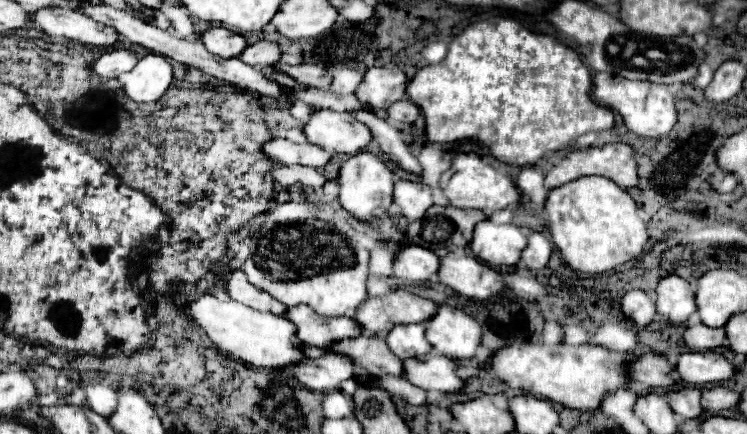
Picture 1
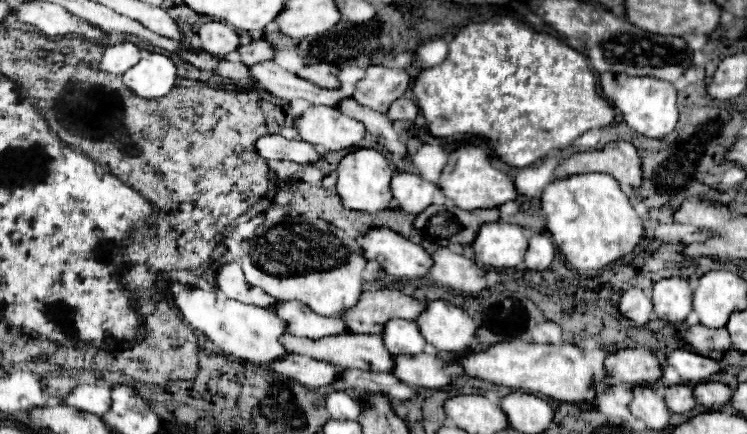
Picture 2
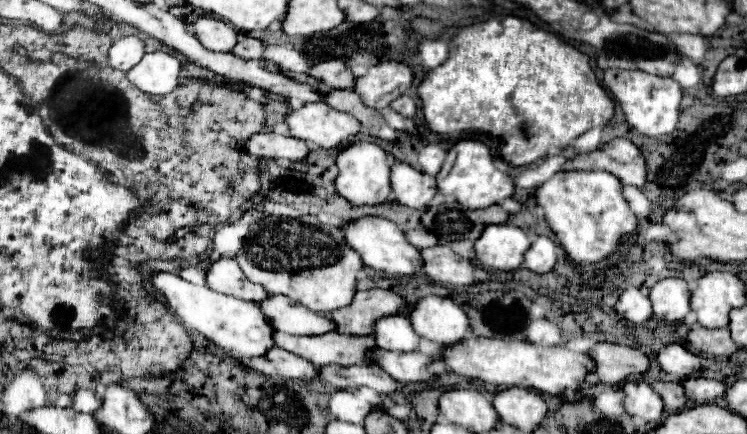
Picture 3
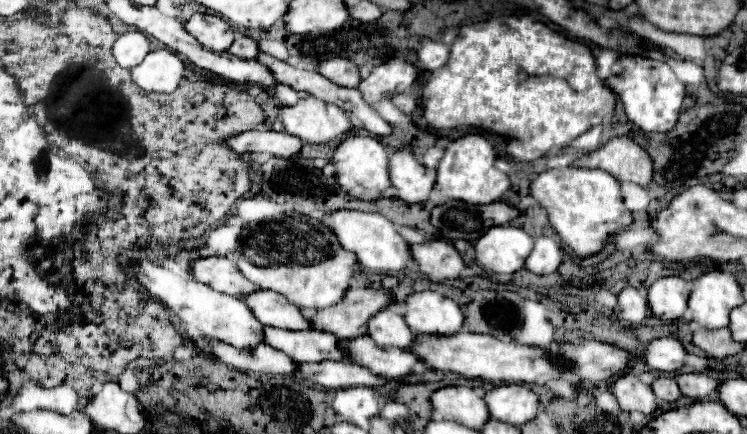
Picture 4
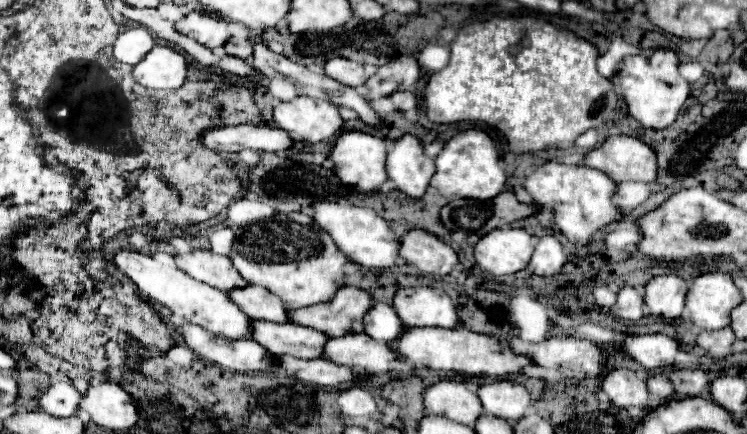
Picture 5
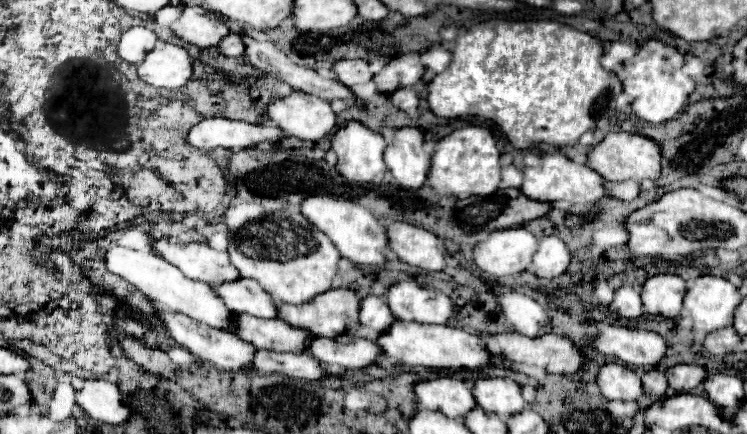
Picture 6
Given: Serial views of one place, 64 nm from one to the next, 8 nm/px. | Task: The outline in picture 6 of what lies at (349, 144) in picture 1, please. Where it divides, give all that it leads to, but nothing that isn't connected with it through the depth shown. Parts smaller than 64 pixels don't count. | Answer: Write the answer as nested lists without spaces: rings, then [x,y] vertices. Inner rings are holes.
[[[306,92],[274,98],[266,106],[266,114],[286,136],[296,136],[300,140],[316,142],[336,128],[336,114],[330,104]]]

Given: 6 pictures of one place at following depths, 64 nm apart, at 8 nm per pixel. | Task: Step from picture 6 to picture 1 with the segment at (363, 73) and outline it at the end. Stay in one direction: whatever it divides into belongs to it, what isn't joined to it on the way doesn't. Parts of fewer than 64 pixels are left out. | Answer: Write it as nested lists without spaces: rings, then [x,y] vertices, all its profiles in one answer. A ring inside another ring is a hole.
[[[300,64],[300,66],[282,66],[282,70],[292,76],[296,82],[312,86],[312,88],[328,88],[332,84],[332,76],[326,68],[316,64]]]

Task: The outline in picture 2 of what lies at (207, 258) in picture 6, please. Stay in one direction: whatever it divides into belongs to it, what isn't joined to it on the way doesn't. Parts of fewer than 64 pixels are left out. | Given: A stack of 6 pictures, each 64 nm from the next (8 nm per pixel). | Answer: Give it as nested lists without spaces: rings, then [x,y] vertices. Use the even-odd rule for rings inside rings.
[[[226,262],[216,270],[216,286],[228,298],[244,300],[246,304],[256,304],[260,308],[272,308],[276,300],[268,296],[262,288],[250,286],[238,262]]]

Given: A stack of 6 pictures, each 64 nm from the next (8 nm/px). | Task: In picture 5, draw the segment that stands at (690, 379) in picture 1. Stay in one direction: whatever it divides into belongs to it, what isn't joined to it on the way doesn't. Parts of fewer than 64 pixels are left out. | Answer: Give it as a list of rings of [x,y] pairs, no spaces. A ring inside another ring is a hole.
[[[624,334],[620,350],[636,364],[644,366],[646,370],[662,368],[674,364],[674,356],[678,352],[676,340],[664,334]]]

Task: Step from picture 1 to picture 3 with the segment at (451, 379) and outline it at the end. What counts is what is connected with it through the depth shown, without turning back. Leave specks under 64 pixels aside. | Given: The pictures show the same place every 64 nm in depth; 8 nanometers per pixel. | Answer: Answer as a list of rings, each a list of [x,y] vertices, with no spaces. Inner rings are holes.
[[[372,348],[370,356],[374,364],[390,374],[396,382],[430,382],[434,374],[426,372],[424,366],[428,366],[432,360],[420,352],[384,352],[384,348]]]

